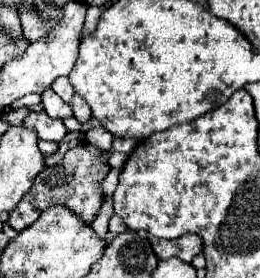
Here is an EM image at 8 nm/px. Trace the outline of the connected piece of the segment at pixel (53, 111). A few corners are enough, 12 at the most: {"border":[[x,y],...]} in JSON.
{"border":[[51,88],[41,94],[43,110],[51,118],[73,116],[71,106]]}

